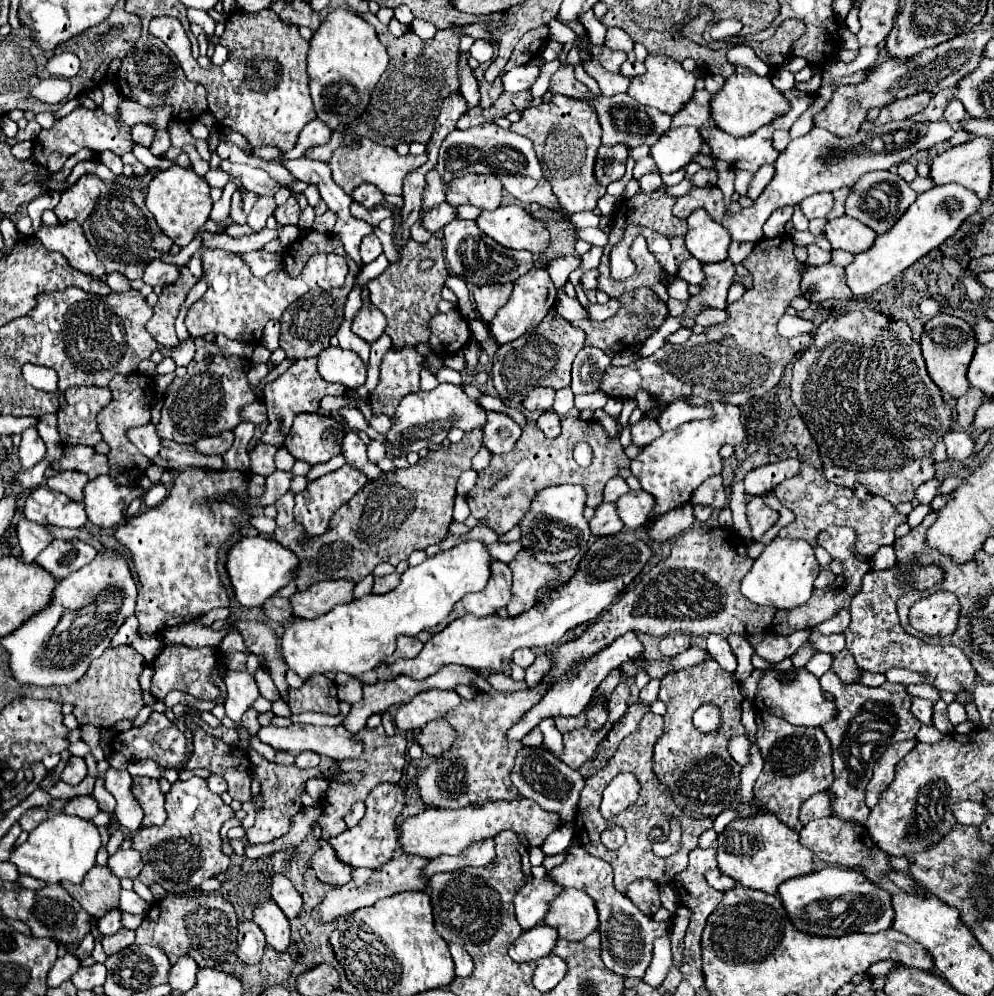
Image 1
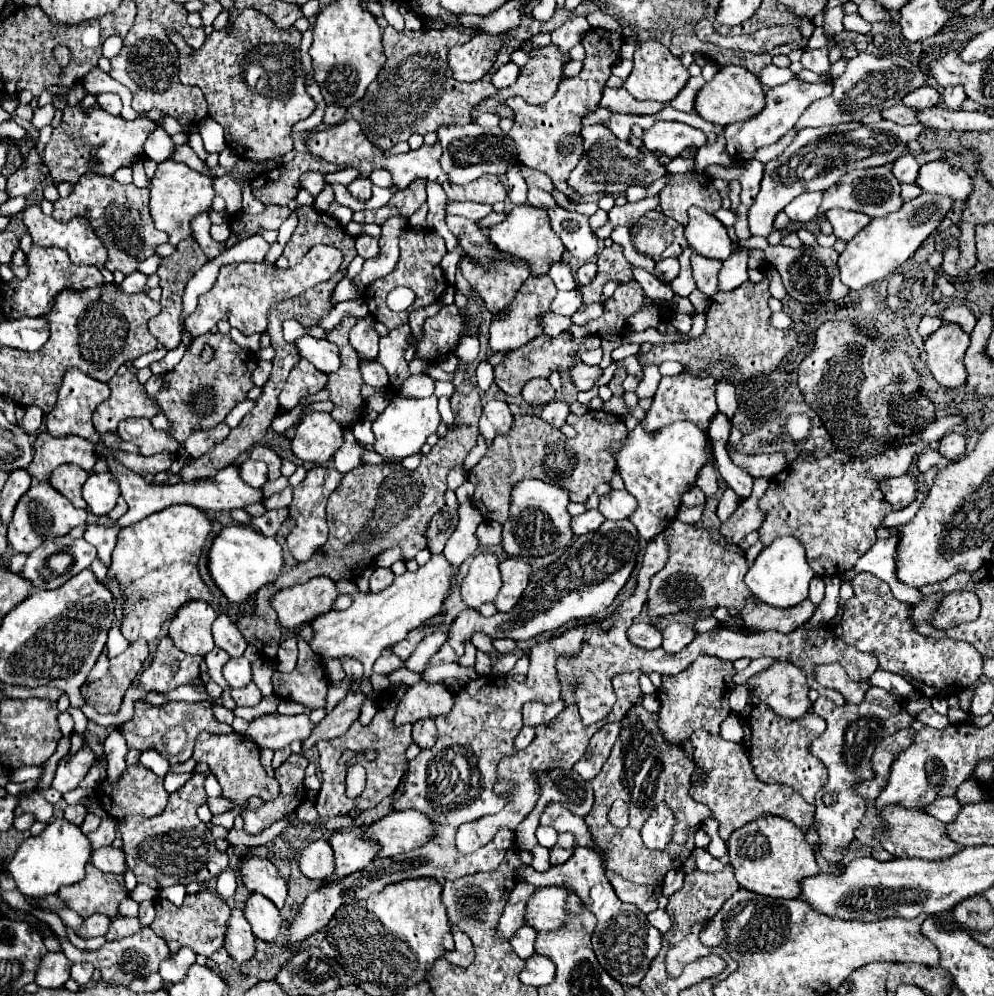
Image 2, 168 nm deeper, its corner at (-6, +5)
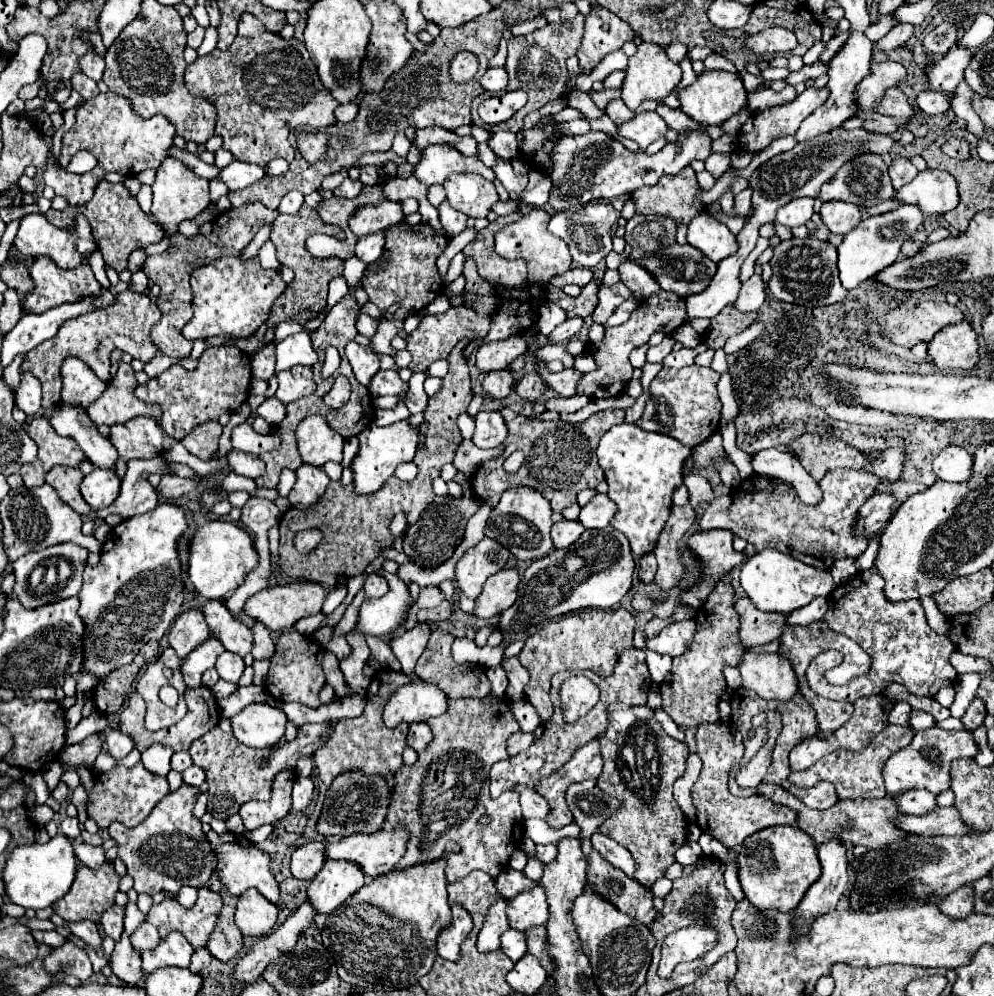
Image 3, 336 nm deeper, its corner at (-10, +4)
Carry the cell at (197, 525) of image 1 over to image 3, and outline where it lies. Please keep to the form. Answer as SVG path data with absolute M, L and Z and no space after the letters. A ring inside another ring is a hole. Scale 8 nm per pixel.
M168 502L158 504L146 514L122 520L110 530L102 544L100 562L96 566L86 564L84 584L78 594L78 616L86 624L80 672L102 680L114 672L114 668L130 664L142 644L160 640L164 632L168 632L184 600L176 552L182 532L186 532L184 512Z

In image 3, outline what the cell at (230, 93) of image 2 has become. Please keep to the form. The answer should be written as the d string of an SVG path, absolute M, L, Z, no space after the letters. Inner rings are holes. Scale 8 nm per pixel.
M250 14L240 18L238 34L228 50L214 50L188 64L186 88L204 98L216 96L216 136L222 136L222 148L232 152L234 160L262 168L272 158L292 162L296 154L292 132L300 126L318 130L336 124L334 108L340 104L322 84L304 44L266 32Z

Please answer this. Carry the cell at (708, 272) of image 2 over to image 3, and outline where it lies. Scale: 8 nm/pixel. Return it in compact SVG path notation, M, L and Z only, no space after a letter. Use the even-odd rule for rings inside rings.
M672 244L670 248L660 248L658 252L646 256L646 258L632 258L632 262L646 268L654 276L656 284L662 290L674 292L674 294L684 296L684 298L690 296L690 294L702 292L710 284L710 280L712 280L712 276L716 272L716 264L710 258L702 256L702 252L698 252L690 244Z

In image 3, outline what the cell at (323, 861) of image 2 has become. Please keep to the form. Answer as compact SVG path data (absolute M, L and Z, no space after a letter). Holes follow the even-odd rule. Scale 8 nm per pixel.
M308 842L292 852L290 872L298 880L314 880L316 872L324 866L324 844Z

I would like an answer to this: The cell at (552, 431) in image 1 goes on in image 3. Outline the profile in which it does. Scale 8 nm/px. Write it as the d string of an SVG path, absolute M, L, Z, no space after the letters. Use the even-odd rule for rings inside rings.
M570 396L570 398L552 398L546 400L546 410L554 410L554 412L576 412L580 408L584 408L590 400L586 400L586 396Z

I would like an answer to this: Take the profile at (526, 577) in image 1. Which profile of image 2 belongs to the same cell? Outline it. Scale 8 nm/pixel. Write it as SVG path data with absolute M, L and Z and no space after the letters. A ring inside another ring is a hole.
M508 557L506 561L500 563L500 571L502 571L502 591L498 593L498 599L494 599L498 611L512 611L512 607L518 603L518 599L522 597L530 575L532 575L532 567L524 561L520 561L518 557Z

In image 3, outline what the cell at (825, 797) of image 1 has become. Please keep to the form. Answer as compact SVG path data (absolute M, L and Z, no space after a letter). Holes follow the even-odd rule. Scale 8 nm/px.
M732 722L700 724L696 730L696 754L702 760L702 772L692 786L692 804L696 808L696 824L702 828L702 832L714 836L726 848L732 850L740 846L754 832L760 832L770 826L794 824L794 810L786 806L778 806L770 800L762 800L762 796L736 798L730 794L728 772L734 764L740 762L744 754L742 734Z

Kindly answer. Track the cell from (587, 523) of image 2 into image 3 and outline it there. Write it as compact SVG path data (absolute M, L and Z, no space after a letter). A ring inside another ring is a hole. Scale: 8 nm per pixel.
M562 520L562 522L556 522L552 524L552 530L550 530L550 538L552 538L552 544L554 548L568 548L570 544L574 544L574 540L584 532L582 524L578 524L576 520Z

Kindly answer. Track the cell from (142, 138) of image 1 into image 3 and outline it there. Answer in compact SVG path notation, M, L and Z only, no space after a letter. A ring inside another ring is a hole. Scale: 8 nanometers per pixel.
M176 146L174 148L170 148L170 154L174 156L174 158L178 158L178 160L182 160L196 176L200 176L200 178L206 178L206 180L214 180L214 178L218 178L218 174L220 174L220 168L216 168L216 166L210 166L210 164L204 164L196 154L190 154L190 152L182 152L182 150L178 150Z

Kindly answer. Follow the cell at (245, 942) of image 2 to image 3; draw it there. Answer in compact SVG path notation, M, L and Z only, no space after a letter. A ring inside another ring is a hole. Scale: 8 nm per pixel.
M226 904L218 914L216 928L206 942L206 950L210 950L210 954L220 962L228 962L242 950L242 942L242 934L234 924L234 906Z

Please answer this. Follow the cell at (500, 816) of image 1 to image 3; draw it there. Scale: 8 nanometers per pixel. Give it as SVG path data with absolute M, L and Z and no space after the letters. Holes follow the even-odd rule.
M400 828L398 832L380 830L380 832L374 832L370 836L354 834L354 836L340 838L340 840L328 840L326 842L326 860L348 860L348 862L354 862L354 864L360 866L364 876L374 878L374 876L390 872L400 862L400 858L404 856L404 852L406 852L404 848L406 848L406 830L404 828Z

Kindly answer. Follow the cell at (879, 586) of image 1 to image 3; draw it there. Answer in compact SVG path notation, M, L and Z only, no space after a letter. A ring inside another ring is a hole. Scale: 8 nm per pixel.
M860 572L846 584L840 584L828 596L828 612L824 620L828 626L844 636L850 636L858 642L864 652L872 658L872 668L866 676L852 678L844 686L832 686L826 682L824 672L816 672L816 664L808 666L808 682L810 688L830 700L848 700L854 702L860 696L884 694L884 688L890 682L902 684L914 696L936 696L942 686L952 686L956 680L956 670L950 666L948 656L956 650L956 646L946 636L938 636L930 630L924 608L920 600L904 600L904 602L888 602L884 598L884 579L872 572Z

